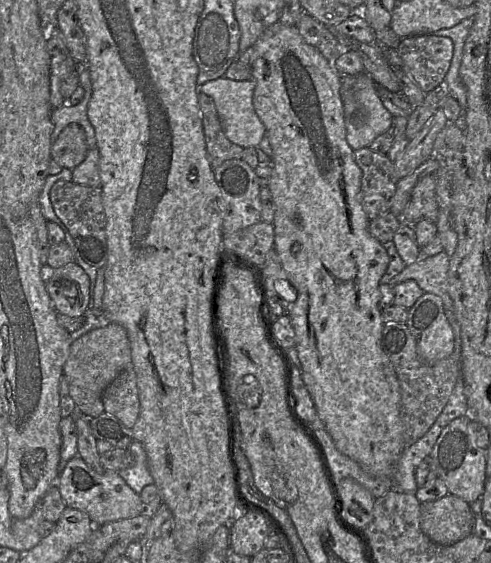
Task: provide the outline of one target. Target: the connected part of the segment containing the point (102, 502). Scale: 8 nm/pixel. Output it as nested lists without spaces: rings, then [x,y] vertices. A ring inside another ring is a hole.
[[[79,455],[67,462],[57,478],[57,487],[66,506],[86,513],[95,527],[141,514],[140,494],[117,472],[96,472]]]

